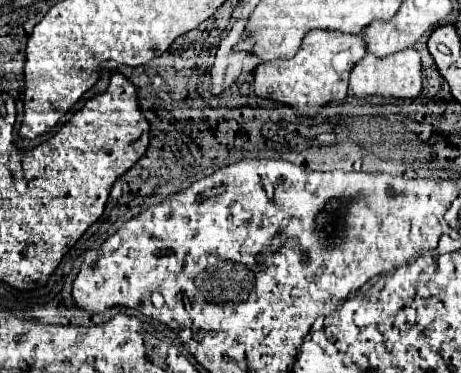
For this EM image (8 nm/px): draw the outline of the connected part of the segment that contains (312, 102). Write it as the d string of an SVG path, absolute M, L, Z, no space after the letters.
M310 31L292 59L260 63L254 71L254 93L264 99L294 107L298 115L316 117L316 109L348 95L352 67L366 55L362 35L344 35L340 31Z

